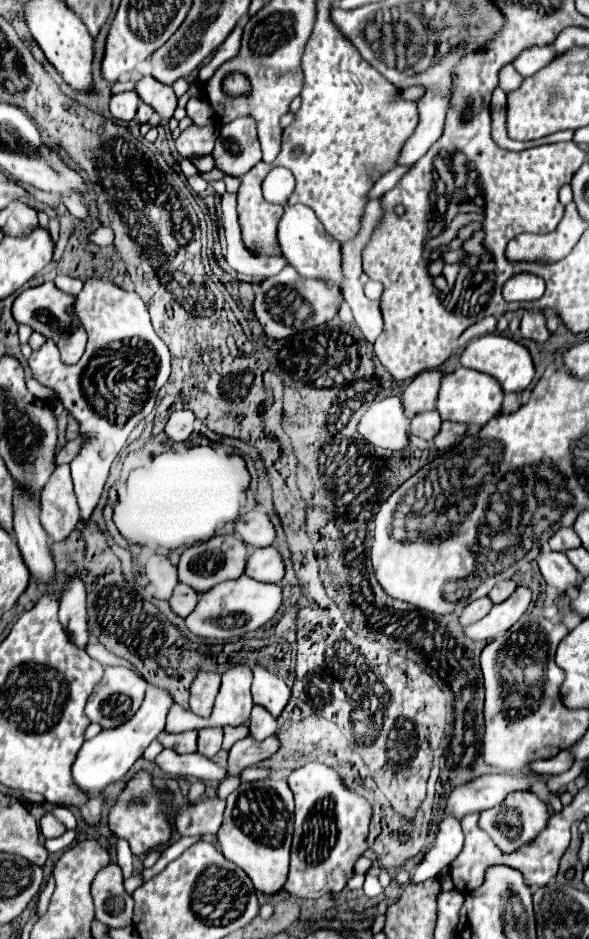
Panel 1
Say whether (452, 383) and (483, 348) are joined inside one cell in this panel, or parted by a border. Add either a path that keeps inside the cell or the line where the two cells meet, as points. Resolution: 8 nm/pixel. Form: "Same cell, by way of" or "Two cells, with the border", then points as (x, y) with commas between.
Two cells, with the border (459, 366), (478, 370), (496, 378), (499, 384), (501, 384), (504, 393)

